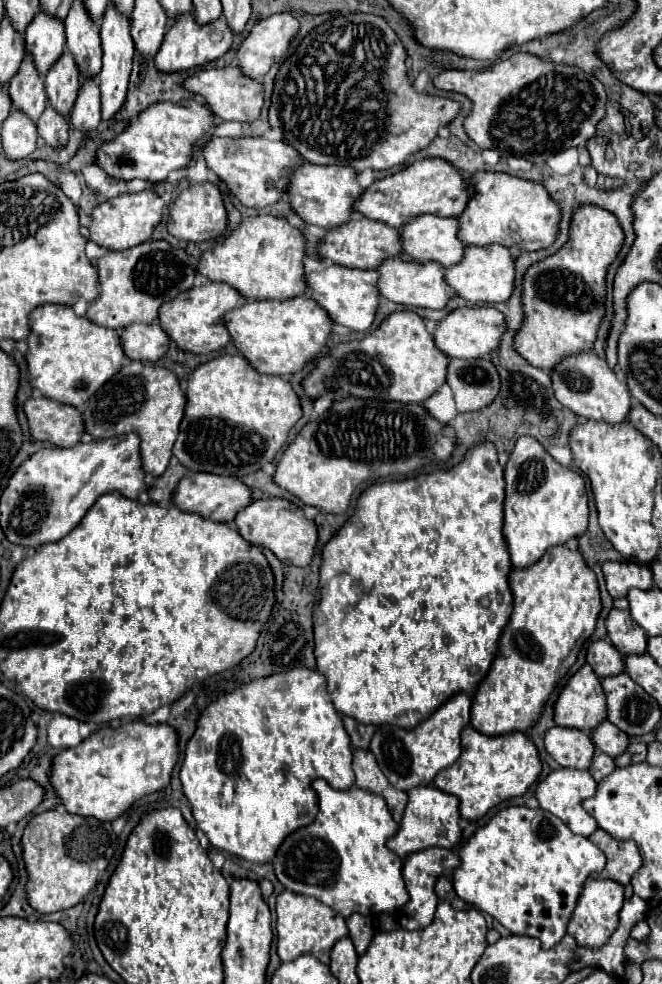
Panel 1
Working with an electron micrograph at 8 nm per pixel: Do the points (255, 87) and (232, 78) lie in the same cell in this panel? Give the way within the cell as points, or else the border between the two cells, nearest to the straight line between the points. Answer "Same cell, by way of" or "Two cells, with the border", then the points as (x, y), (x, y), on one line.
Same cell, by way of (251, 86)

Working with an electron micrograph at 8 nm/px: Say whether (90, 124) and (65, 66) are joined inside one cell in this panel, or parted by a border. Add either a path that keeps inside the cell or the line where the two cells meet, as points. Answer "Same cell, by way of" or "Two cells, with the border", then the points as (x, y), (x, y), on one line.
Two cells, with the border (69, 118), (75, 100), (77, 99), (79, 88), (81, 88), (83, 78)

